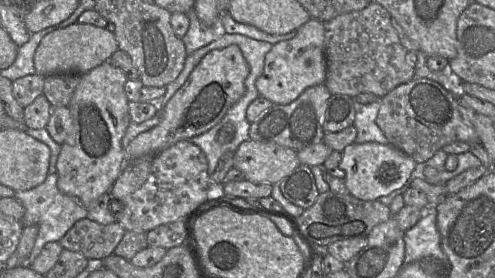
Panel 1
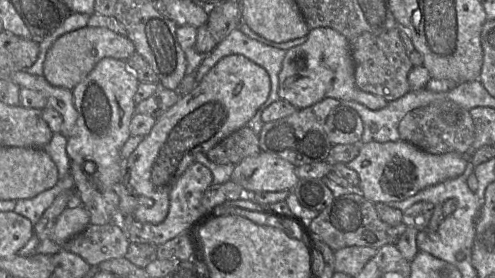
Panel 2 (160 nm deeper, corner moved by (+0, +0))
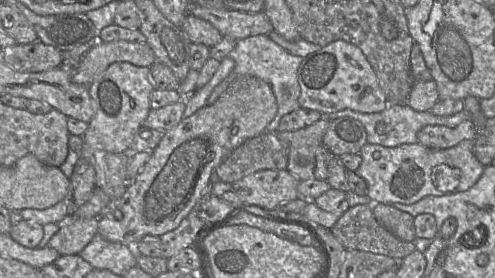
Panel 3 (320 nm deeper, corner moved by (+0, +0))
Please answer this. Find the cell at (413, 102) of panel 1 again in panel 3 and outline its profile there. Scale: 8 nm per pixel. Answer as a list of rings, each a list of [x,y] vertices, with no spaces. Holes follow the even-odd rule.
[[[464,120],[454,128],[444,125],[428,125],[417,134],[418,142],[431,149],[447,149],[464,140],[474,140],[477,130],[472,120]]]

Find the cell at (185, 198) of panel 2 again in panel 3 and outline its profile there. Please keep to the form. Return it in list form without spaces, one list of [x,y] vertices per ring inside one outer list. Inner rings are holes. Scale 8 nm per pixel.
[[[209,182],[203,198],[194,206],[180,225],[162,235],[146,235],[136,245],[138,255],[169,259],[179,251],[192,245],[192,241],[204,223],[199,218],[200,204],[212,195],[212,183]]]

